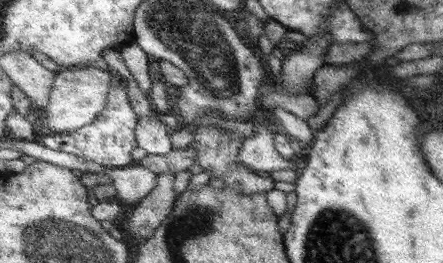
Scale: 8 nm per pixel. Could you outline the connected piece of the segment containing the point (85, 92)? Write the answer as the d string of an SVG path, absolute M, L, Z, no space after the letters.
M77 64L67 67L66 72L60 72L56 76L56 86L52 90L47 114L40 118L53 133L50 137L63 137L81 126L92 123L107 106L110 84L112 84L112 76L104 70L94 68L94 64Z

